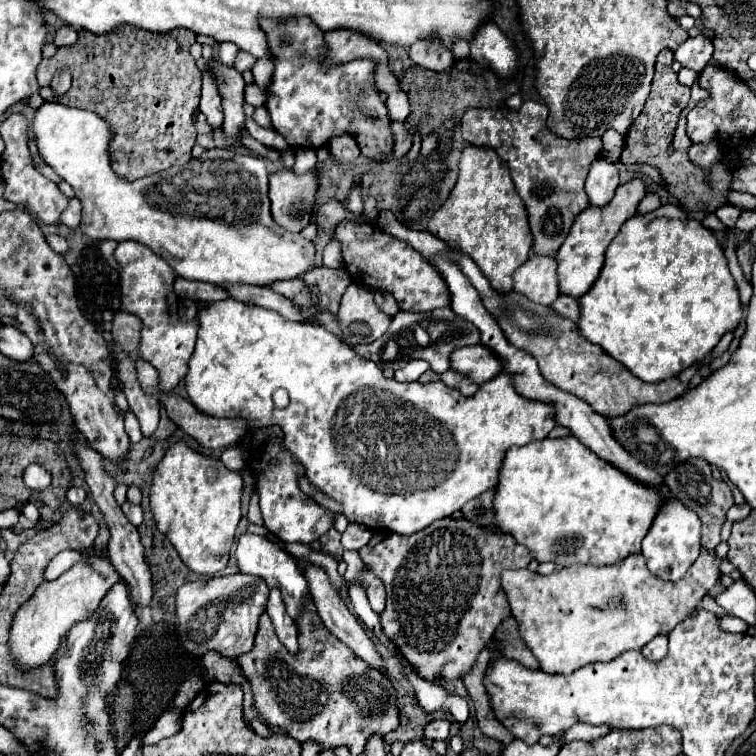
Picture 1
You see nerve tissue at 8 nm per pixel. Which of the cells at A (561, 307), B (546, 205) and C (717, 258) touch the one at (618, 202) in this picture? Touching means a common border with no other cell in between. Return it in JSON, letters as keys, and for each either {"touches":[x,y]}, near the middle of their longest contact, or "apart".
{"A":{"touches":[569,295]},"B":{"touches":[570,228]},"C":{"touches":[604,256]}}

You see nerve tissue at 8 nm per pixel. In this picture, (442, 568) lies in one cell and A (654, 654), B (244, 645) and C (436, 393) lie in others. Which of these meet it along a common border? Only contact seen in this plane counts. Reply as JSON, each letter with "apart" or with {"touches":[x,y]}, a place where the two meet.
{"A":"apart","B":"apart","C":{"touches":[420,530]}}

